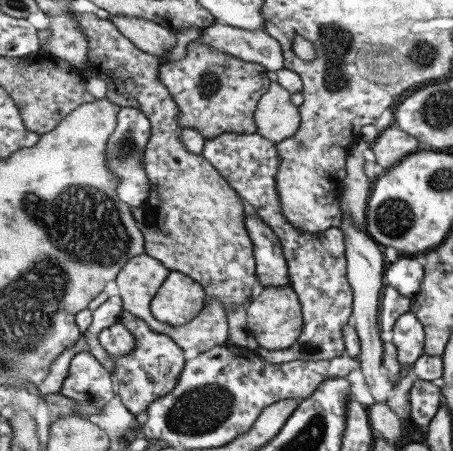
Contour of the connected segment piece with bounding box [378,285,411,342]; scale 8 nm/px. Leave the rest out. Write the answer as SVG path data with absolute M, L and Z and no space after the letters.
M384 285L378 302L378 325L380 337L384 342L392 339L391 329L394 320L407 312L411 299L399 294L393 287Z

